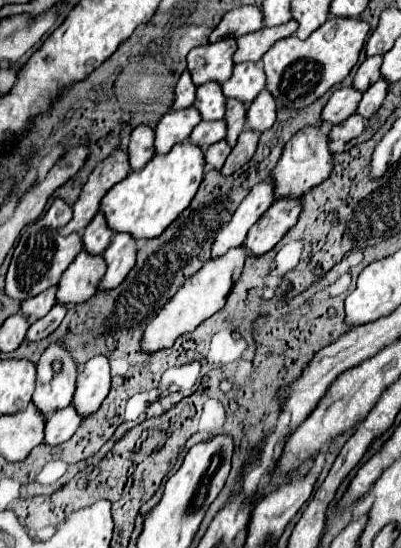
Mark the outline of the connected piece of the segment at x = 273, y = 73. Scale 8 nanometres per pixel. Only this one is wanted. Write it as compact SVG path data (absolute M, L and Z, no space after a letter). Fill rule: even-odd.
M330 16L318 30L306 40L288 36L276 42L262 58L266 72L266 88L276 96L278 106L304 108L318 100L328 88L342 82L358 62L360 50L370 32L370 24L360 18L338 18Z

